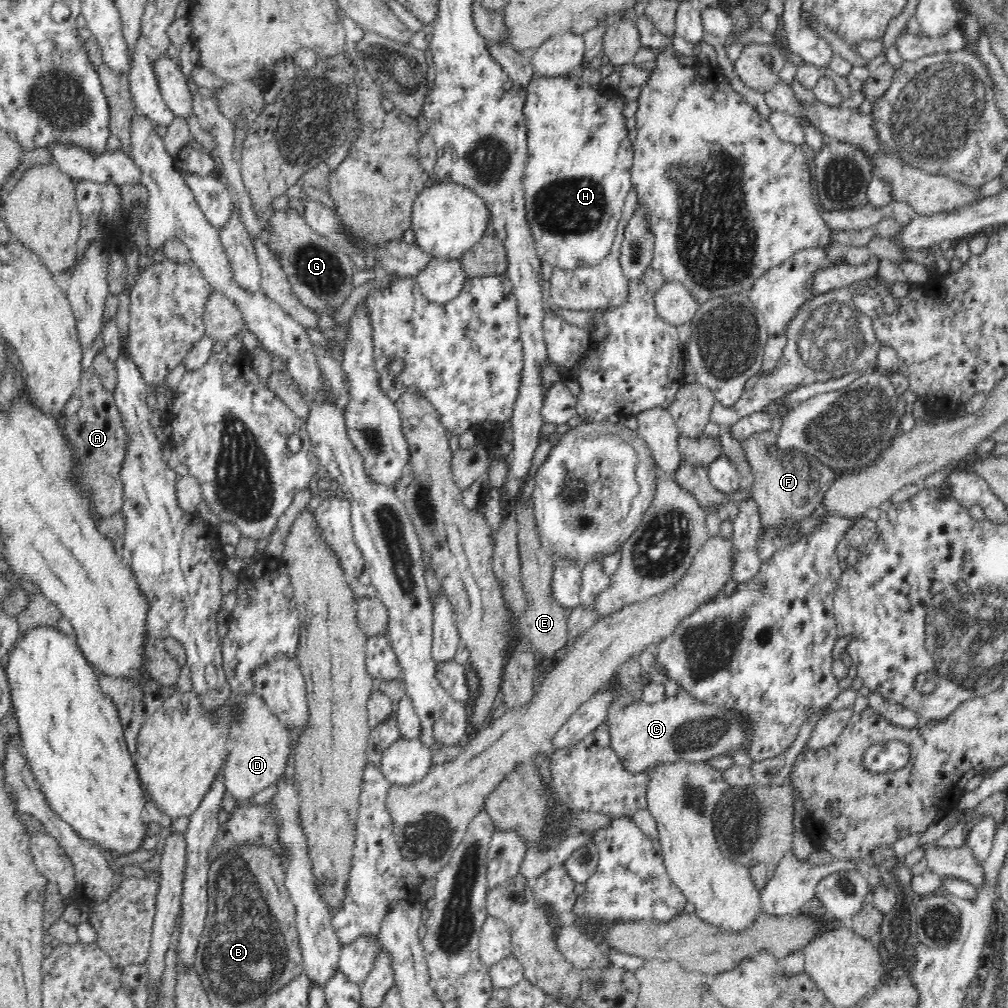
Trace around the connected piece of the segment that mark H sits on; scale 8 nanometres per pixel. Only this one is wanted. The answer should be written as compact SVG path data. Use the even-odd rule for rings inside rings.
M534 74L530 85L525 88L524 116L527 124L528 135L528 160L523 172L523 189L525 190L525 209L530 233L536 243L538 258L546 260L552 267L563 270L598 265L612 250L618 222L622 218L624 200L632 187L630 170L633 164L633 143L628 139L626 117L622 113L624 102L618 93L610 90L601 90L599 87L590 86L589 80L575 79L570 75L560 77L544 77Z

